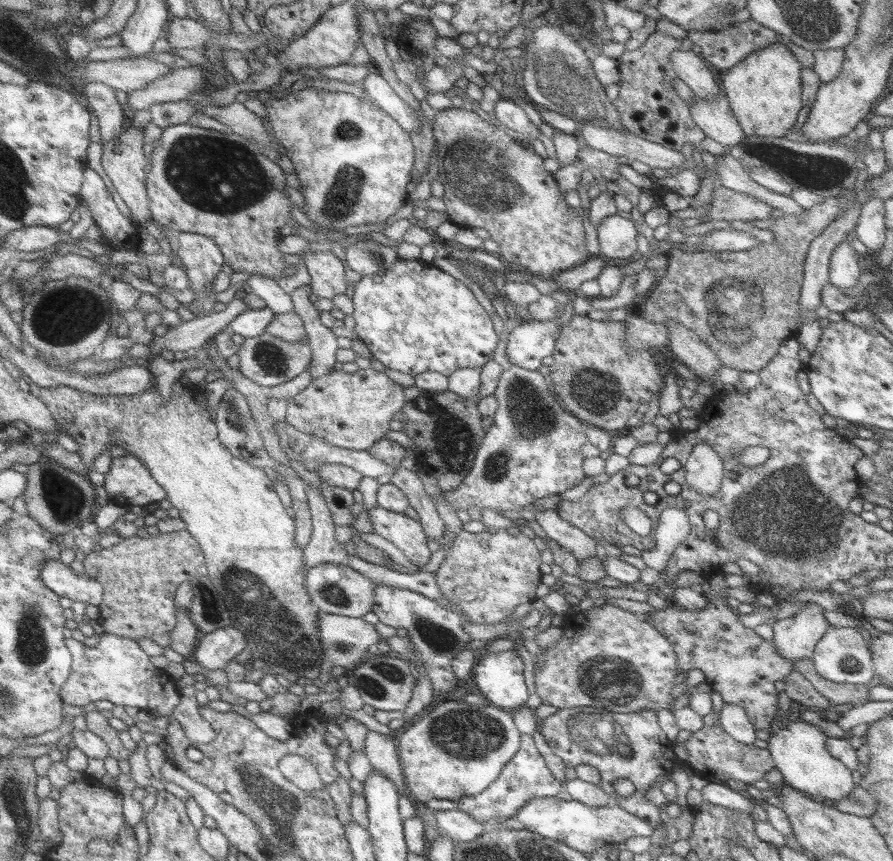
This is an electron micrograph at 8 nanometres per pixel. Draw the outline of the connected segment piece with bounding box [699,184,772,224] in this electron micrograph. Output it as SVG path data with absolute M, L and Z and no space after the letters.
M717 184L712 196L712 209L699 223L711 221L757 221L770 218L772 207L757 198Z

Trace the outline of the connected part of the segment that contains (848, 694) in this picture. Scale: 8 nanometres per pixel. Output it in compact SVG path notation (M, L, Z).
M798 660L794 663L798 673L808 680L812 687L821 695L832 702L833 705L851 704L852 707L862 706L871 701L868 686L860 684L836 684L825 680L816 673L812 660Z

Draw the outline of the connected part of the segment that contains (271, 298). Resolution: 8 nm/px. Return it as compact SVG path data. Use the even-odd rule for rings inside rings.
M254 275L245 282L245 288L247 293L257 295L264 300L267 307L277 314L286 314L295 310L293 297L274 278Z

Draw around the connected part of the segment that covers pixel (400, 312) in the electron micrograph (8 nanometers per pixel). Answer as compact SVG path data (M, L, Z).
M400 259L384 275L364 277L354 286L353 316L357 322L355 329L358 337L386 367L413 377L430 371L450 377L461 368L482 368L493 359L499 336L494 330L491 317L466 282L436 267L434 261Z

